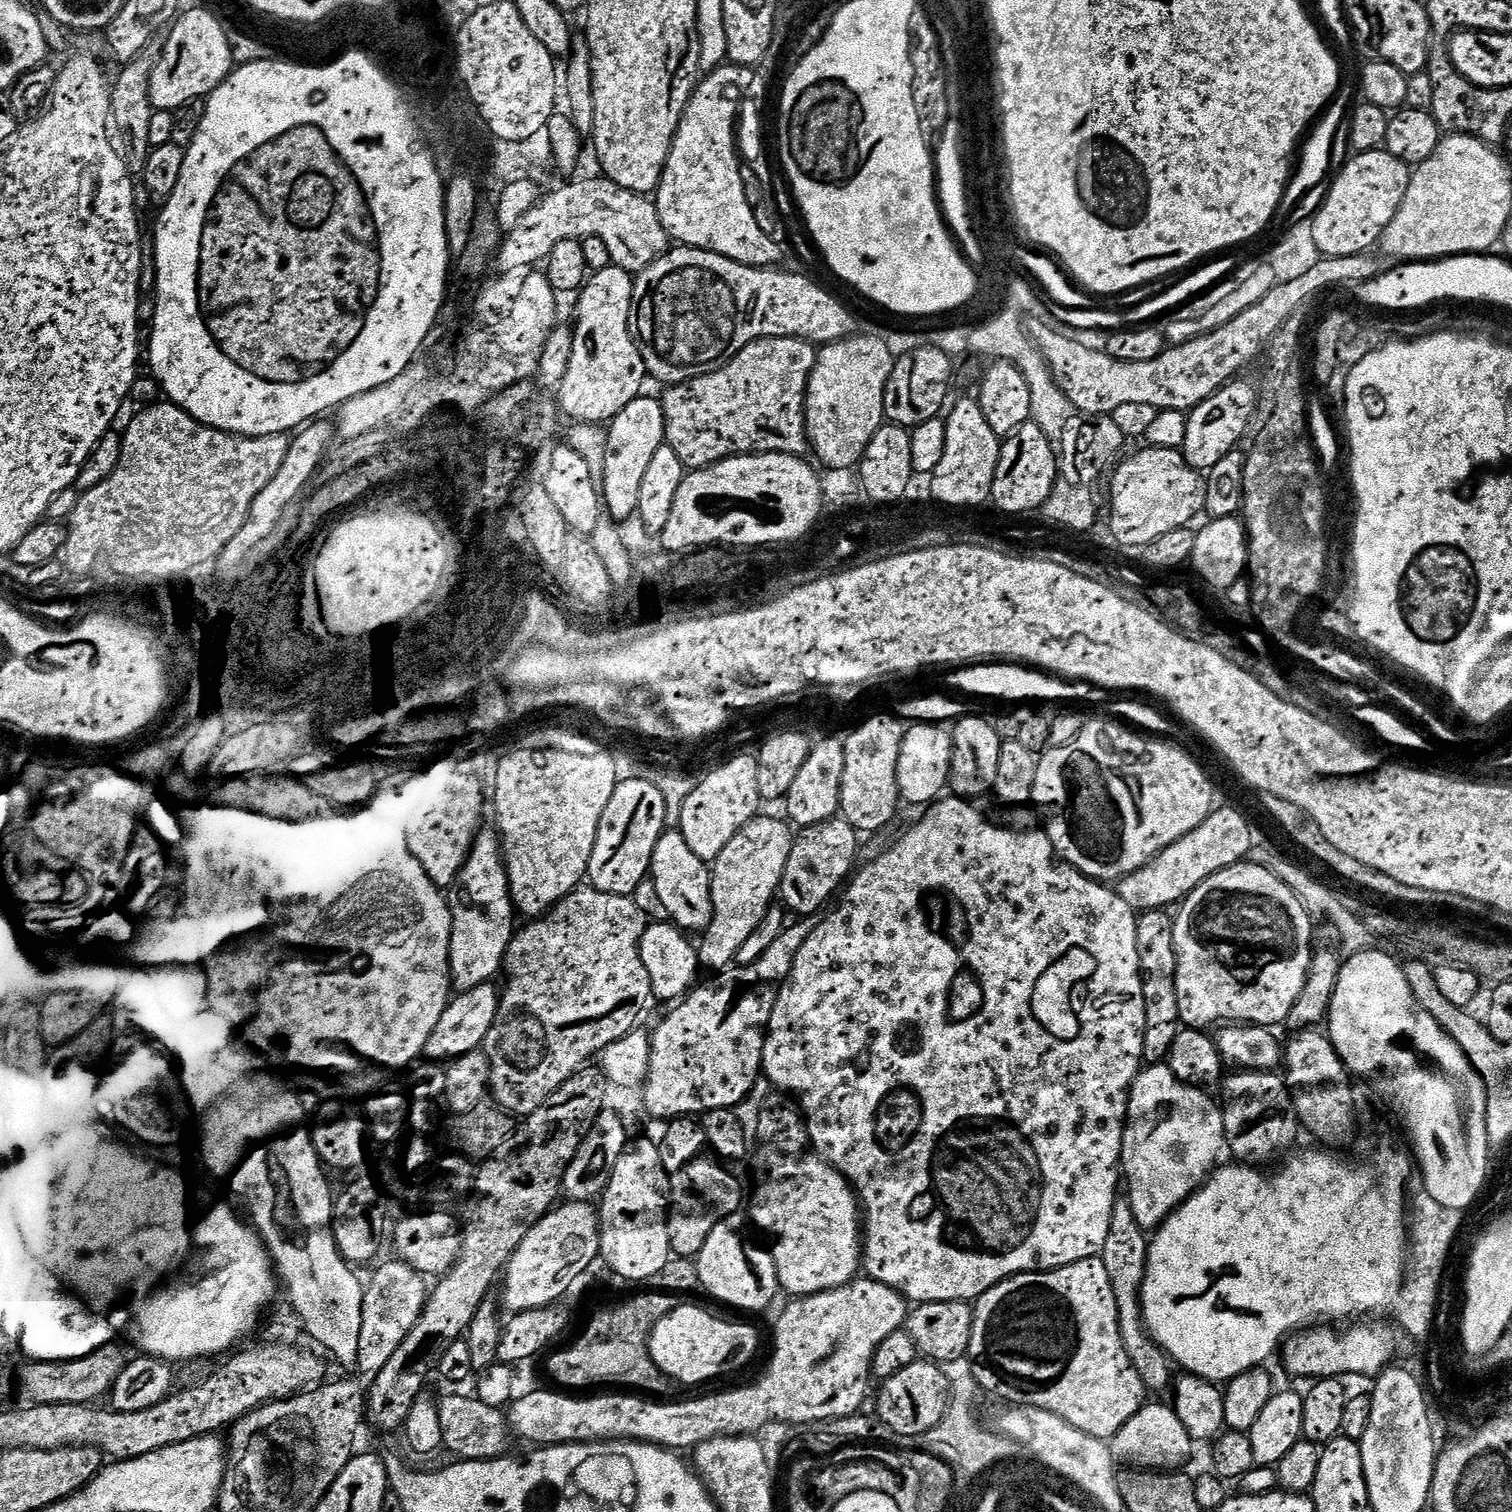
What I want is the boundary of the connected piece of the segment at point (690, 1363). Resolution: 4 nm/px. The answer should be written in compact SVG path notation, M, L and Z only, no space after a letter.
M688 1302L663 1316L648 1336L648 1349L654 1362L677 1385L712 1380L728 1367L744 1368L755 1358L759 1348L760 1336L750 1325L719 1320L706 1309L695 1308Z

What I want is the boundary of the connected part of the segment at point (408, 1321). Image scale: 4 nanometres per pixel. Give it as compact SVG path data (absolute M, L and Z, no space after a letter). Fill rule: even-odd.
M398 1258L384 1263L367 1283L363 1298L362 1328L358 1338L357 1371L362 1372L366 1384L376 1380L386 1363L394 1356L406 1335L424 1312L430 1290L425 1277Z

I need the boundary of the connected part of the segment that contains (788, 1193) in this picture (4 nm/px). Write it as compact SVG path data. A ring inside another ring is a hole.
M775 1150L765 1153L756 1164L751 1223L772 1239L770 1251L780 1288L788 1291L789 1297L799 1298L851 1284L862 1268L862 1209L856 1191L837 1168L815 1154L789 1155Z

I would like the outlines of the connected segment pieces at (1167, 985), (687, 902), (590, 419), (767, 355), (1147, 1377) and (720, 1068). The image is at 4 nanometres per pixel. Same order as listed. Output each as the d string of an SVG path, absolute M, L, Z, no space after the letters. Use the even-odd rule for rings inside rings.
M1163 908L1139 913L1136 933L1138 934L1140 975L1144 977L1142 994L1146 1006L1144 1059L1149 1065L1154 1065L1167 1061L1168 1051L1174 1046L1174 1038L1178 1038L1178 1034L1182 1031L1178 1014L1178 986L1176 985L1178 958L1174 950L1173 913Z
M665 830L658 838L650 879L666 906L669 921L685 933L703 933L712 917L712 874L706 861L686 846L686 838L678 830Z
M615 266L591 273L579 289L573 353L558 393L559 411L582 424L611 422L635 396L645 391L646 369L632 326L633 273Z
M779 336L778 338L766 338L765 340L755 340L750 342L737 354L733 360L723 364L718 370L714 370L705 376L699 376L693 380L687 380L685 384L674 384L667 389L668 392L662 396L664 406L664 438L674 454L682 458L685 469L695 470L698 468L708 468L712 464L717 464L720 460L725 460L731 456L751 456L758 452L777 452L787 456L807 457L810 452L808 443L808 431L804 425L804 399L808 393L808 379L816 365L817 345L810 344L806 340L799 340L793 336Z
M1117 1199L1114 1214L1110 1218L1110 1234L1106 1234L1106 1246L1098 1258L1106 1266L1110 1290L1114 1290L1114 1302L1118 1306L1118 1330L1122 1334L1126 1358L1130 1358L1134 1370L1138 1370L1138 1378L1142 1378L1145 1389L1152 1393L1164 1392L1167 1388L1169 1391L1173 1387L1174 1361L1144 1326L1144 1308L1140 1305L1140 1295L1146 1278L1149 1243L1146 1229L1138 1226L1138 1218L1134 1218L1134 1210L1128 1199Z
M801 918L797 924L789 924L762 958L753 964L741 964L713 975L709 984L701 983L693 987L687 996L675 1005L676 1008L651 1033L652 1049L650 1050L650 1070L648 1080L642 1085L644 1108L652 1116L663 1122L673 1118L692 1118L697 1114L718 1110L719 1108L735 1109L748 1096L748 1091L756 1084L756 1075L762 1072L764 1059L764 1034L768 1019L774 1010L774 1002L780 996L780 987L788 979L790 970L798 958L798 950L810 938L813 921Z

